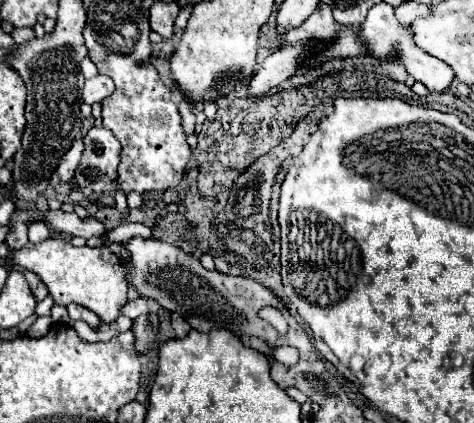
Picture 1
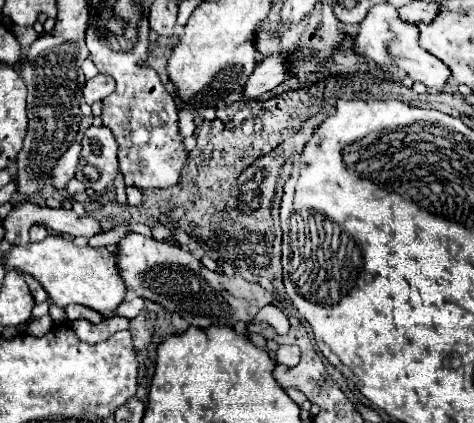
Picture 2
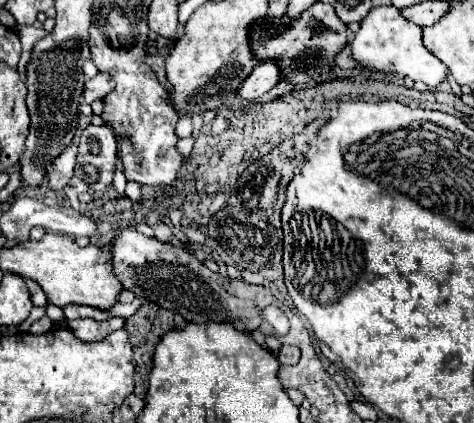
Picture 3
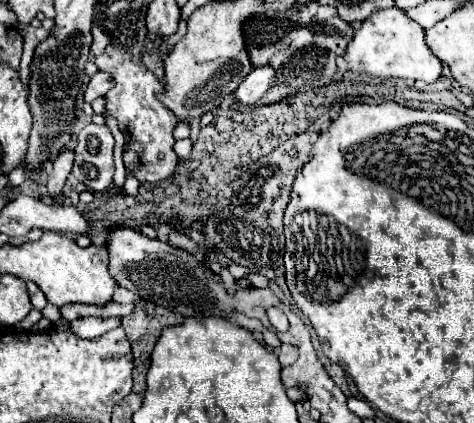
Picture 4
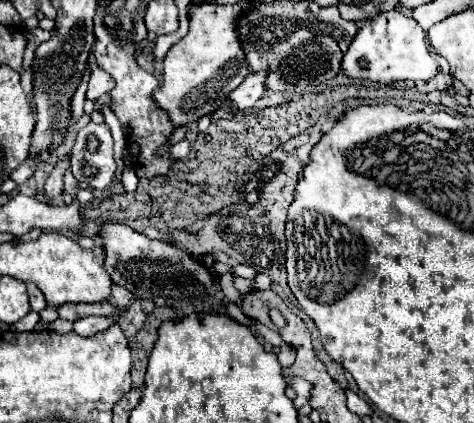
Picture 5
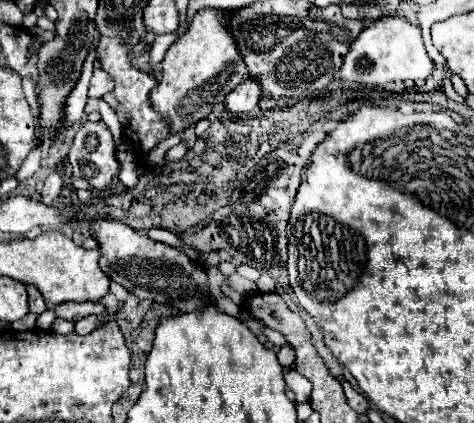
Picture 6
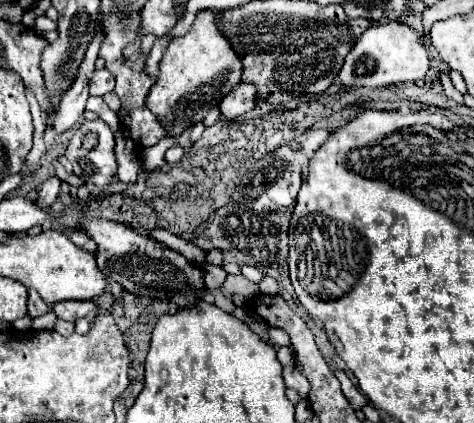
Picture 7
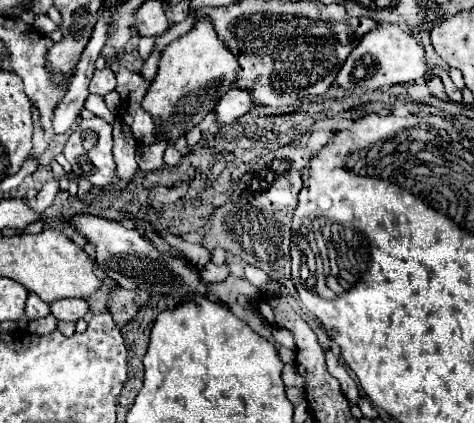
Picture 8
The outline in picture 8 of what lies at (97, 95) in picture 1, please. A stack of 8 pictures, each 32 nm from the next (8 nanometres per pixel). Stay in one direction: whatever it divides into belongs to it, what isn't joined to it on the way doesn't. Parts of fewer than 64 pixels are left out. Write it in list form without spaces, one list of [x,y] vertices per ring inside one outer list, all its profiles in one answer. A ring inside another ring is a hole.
[[[108,66],[104,70],[96,70],[94,72],[94,78],[90,80],[90,94],[106,96],[114,88],[116,88],[116,76]]]

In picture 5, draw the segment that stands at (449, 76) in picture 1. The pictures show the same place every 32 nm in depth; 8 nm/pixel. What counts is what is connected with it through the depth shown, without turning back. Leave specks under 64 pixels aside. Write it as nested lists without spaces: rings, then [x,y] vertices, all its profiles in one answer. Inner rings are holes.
[[[394,8],[362,22],[356,38],[344,54],[344,74],[352,78],[370,78],[372,82],[384,84],[388,84],[390,80],[428,82],[438,74],[438,62],[428,52],[424,30],[420,28],[420,24],[410,16],[404,16],[398,8]]]

